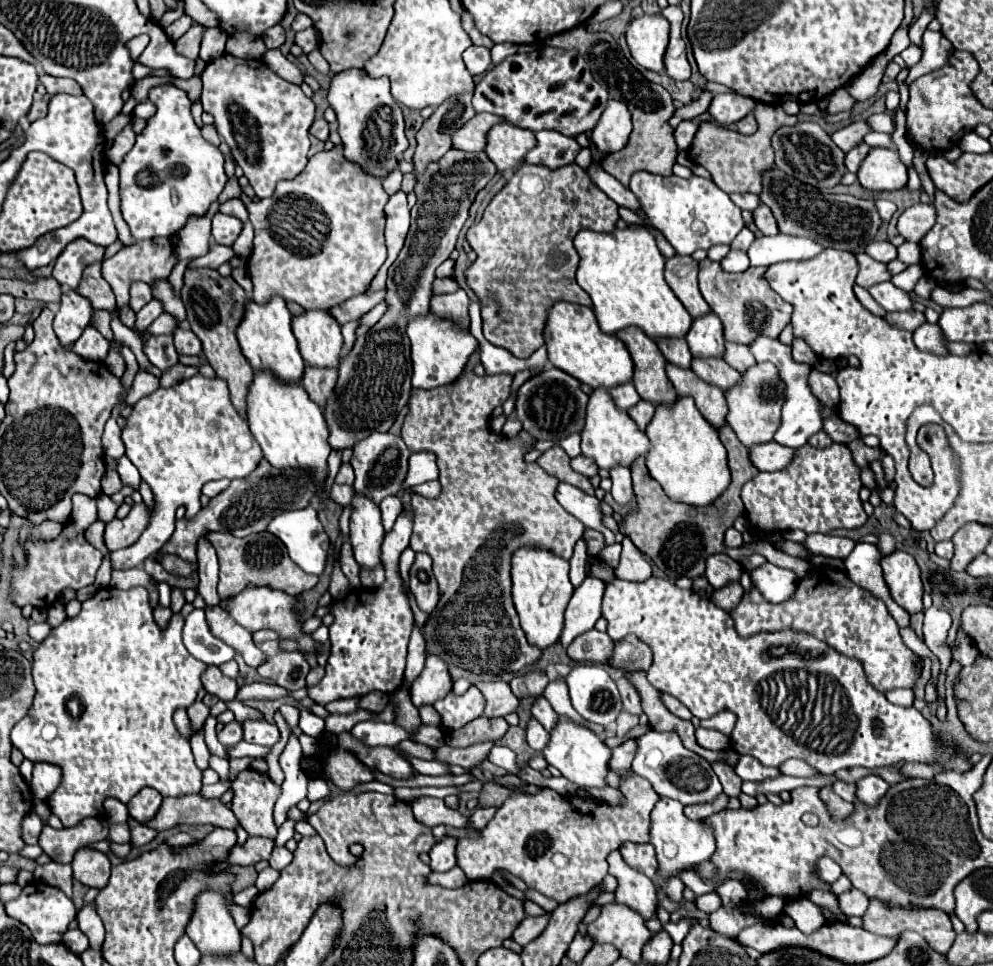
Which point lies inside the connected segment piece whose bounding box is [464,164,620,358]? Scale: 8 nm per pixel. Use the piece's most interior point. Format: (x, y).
(525, 261)

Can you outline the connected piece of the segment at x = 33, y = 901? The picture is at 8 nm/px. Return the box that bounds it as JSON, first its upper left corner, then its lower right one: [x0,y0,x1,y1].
[6,880,76,944]

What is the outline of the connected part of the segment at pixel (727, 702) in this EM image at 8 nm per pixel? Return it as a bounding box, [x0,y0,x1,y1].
[602,576,972,774]

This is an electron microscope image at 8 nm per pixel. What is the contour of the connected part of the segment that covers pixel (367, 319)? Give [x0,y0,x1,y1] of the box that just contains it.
[362,302,388,326]

